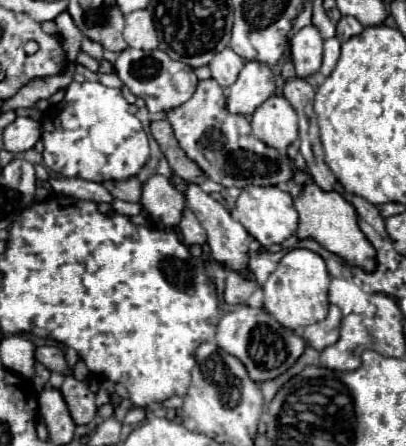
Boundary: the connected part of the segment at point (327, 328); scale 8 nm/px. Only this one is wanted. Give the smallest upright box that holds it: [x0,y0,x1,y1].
[302,305,342,351]

